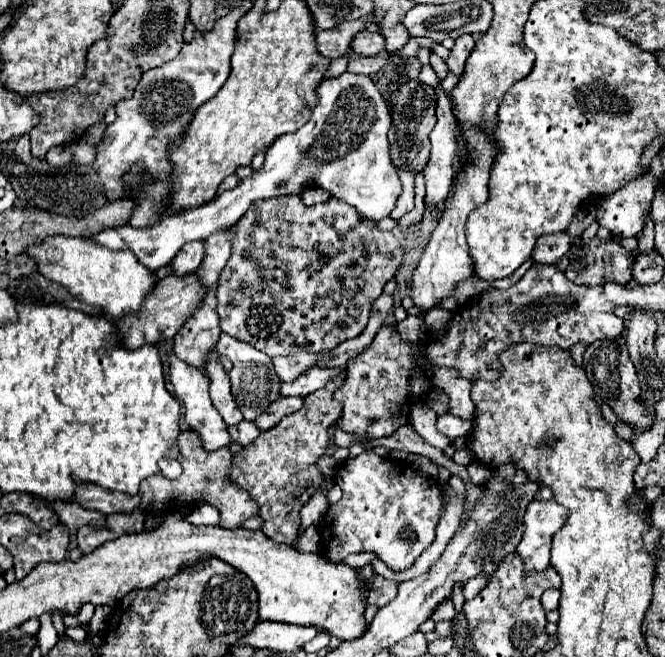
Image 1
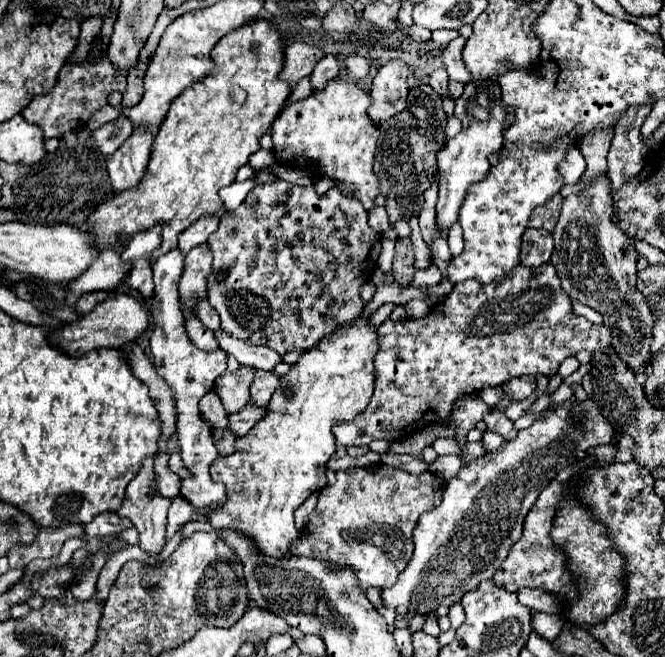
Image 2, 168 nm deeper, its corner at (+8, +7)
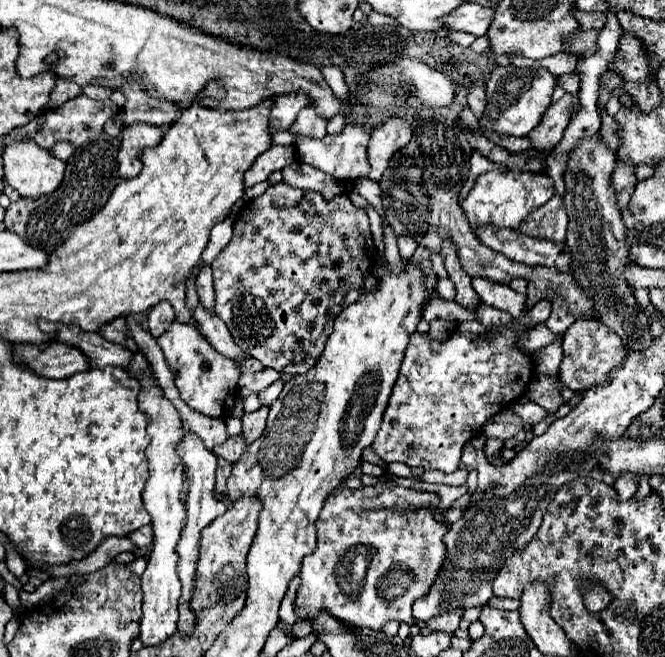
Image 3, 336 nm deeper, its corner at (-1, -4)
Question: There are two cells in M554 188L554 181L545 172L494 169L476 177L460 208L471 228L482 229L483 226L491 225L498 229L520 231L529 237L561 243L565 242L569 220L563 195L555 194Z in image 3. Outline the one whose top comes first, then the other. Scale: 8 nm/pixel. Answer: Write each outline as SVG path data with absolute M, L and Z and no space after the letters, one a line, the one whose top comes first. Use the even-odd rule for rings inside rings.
M512 169L486 171L476 177L470 193L464 197L460 208L471 228L482 229L491 225L498 229L519 231L520 223L535 208L544 206L555 195L554 181L545 172L521 172Z
M553 195L544 206L535 208L520 223L523 235L548 239L555 243L565 242L568 228L568 214L565 211L563 195Z

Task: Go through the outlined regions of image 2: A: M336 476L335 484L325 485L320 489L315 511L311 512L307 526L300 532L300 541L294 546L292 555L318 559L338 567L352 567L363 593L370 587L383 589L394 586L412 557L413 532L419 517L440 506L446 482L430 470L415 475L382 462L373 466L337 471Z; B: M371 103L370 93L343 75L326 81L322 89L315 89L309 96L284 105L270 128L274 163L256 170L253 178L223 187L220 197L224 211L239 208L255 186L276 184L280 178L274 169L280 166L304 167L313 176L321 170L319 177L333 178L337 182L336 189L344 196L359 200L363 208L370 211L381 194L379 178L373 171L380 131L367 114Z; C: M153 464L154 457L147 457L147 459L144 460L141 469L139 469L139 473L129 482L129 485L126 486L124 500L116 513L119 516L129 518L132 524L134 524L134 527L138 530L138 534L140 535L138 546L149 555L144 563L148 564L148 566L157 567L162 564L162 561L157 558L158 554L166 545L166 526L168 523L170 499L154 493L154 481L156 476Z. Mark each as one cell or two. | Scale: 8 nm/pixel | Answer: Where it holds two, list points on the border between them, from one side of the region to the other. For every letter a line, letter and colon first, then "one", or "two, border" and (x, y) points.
A: one
B: one
C: one

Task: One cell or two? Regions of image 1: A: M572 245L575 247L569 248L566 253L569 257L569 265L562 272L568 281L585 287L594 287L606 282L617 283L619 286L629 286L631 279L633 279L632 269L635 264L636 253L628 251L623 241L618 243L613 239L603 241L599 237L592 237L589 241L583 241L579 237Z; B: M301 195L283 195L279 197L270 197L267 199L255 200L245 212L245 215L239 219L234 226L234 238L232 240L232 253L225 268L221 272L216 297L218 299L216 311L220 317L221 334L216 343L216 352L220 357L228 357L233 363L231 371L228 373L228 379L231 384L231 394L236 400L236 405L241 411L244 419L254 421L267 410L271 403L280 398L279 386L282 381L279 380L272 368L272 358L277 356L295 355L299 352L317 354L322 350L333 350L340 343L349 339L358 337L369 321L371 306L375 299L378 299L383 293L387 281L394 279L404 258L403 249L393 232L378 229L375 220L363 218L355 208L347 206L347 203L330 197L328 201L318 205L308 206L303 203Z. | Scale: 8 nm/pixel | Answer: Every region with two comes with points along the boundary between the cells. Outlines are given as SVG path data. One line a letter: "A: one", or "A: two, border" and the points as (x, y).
A: one
B: two, border (222, 332), (224, 331), (232, 337), (251, 344), (271, 358)

